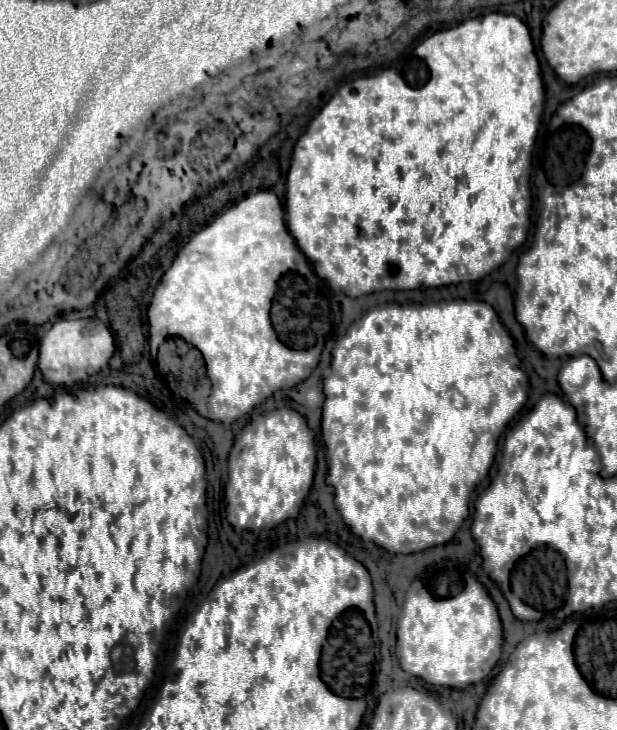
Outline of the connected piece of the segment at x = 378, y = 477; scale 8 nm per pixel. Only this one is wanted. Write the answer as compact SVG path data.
M442 301L432 305L388 305L384 309L372 309L364 317L356 319L348 333L338 339L332 351L332 375L324 379L324 413L322 413L322 437L328 449L330 467L328 483L336 489L334 503L342 513L346 525L364 539L372 539L394 554L410 554L424 551L434 545L450 541L462 521L468 517L468 501L472 489L488 475L488 469L496 455L496 443L505 433L506 426L514 421L528 398L529 379L516 355L514 339L498 319L492 305L484 301Z

